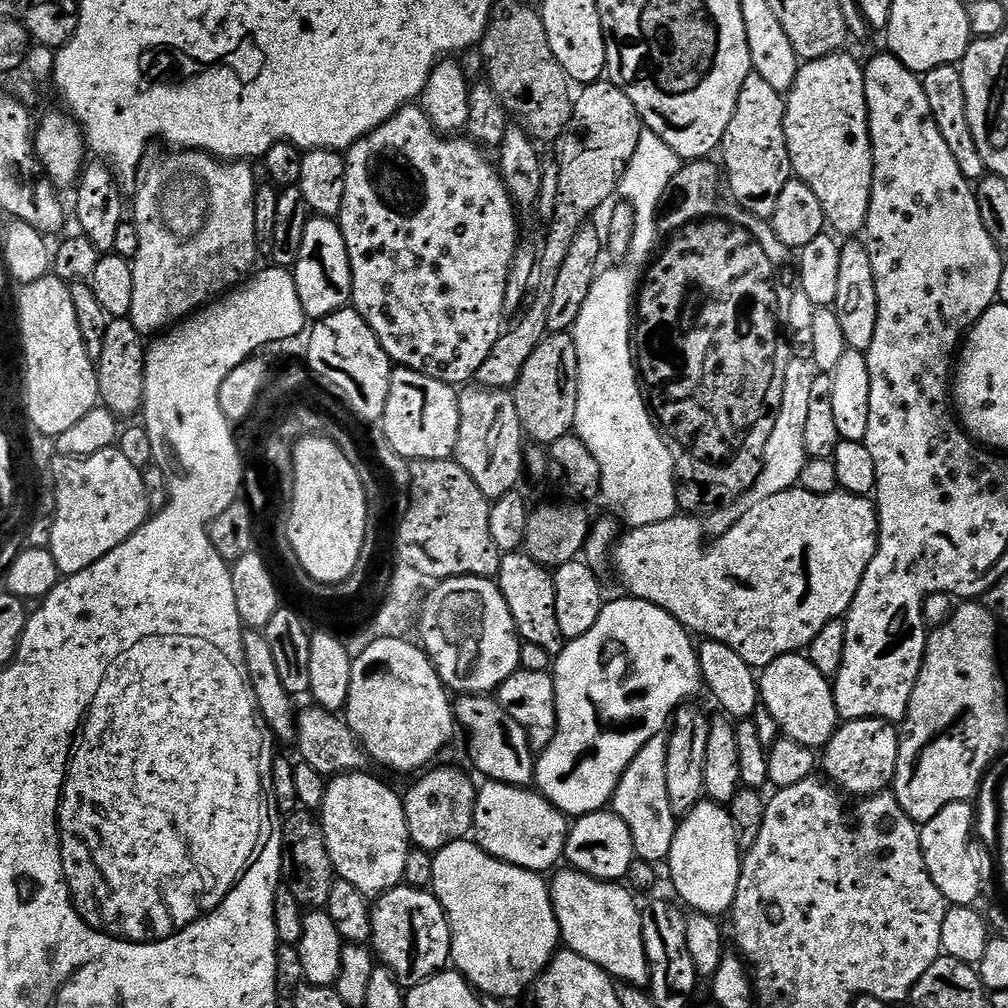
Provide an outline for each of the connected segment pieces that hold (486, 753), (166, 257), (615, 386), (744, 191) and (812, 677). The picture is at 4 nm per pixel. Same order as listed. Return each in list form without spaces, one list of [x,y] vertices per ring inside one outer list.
[[[461,695],[454,704],[455,719],[459,727],[468,728],[472,760],[476,763],[477,770],[489,781],[519,786],[531,785],[538,761],[535,760],[537,757],[529,744],[528,736],[523,726],[510,719],[507,711],[495,699],[488,699],[492,698],[487,695]]]
[[[199,150],[169,152],[172,152],[169,156],[149,166],[136,196],[138,203],[148,204],[153,212],[150,218],[136,224],[140,249],[134,259],[136,289],[130,319],[141,334],[163,333],[225,295],[253,271],[252,263],[256,260],[255,196],[258,180],[252,177],[251,170],[247,168],[249,165],[225,162]]]
[[[614,268],[610,273],[604,271],[601,273],[600,278],[596,279],[594,284],[589,290],[589,294],[581,308],[581,314],[577,318],[572,329],[575,346],[577,348],[577,356],[579,358],[578,370],[578,394],[577,394],[577,408],[575,414],[575,422],[573,426],[573,433],[578,436],[581,441],[588,447],[589,452],[592,453],[595,460],[597,460],[601,470],[601,480],[599,484],[599,493],[614,509],[622,512],[623,516],[627,519],[625,525],[630,528],[645,528],[647,525],[654,525],[658,522],[668,521],[673,516],[679,513],[678,508],[678,494],[676,487],[678,482],[676,480],[676,460],[673,458],[671,445],[665,440],[661,434],[659,427],[655,424],[653,415],[651,414],[647,399],[643,398],[644,395],[642,384],[636,358],[634,355],[634,296],[628,292],[604,292],[606,284],[611,278],[618,284],[628,284],[631,282],[631,276],[622,268]]]
[[[753,70],[738,94],[736,109],[730,118],[730,126],[726,130],[722,145],[722,153],[724,152],[722,168],[726,173],[728,192],[742,202],[746,211],[753,212],[755,216],[761,218],[771,218],[775,214],[779,194],[781,194],[784,184],[790,179],[787,143],[784,141],[784,111],[785,97],[776,92],[765,78]]]
[[[801,653],[780,656],[759,679],[760,700],[778,724],[779,731],[789,740],[813,750],[825,747],[839,727],[835,693],[831,681]]]

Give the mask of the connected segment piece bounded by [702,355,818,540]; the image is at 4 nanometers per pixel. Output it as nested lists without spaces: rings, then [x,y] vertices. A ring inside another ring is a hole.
[[[793,355],[784,366],[784,397],[782,406],[776,413],[776,424],[770,435],[763,458],[763,468],[760,476],[755,479],[750,491],[744,491],[738,498],[717,505],[707,518],[703,519],[704,532],[709,539],[720,539],[732,526],[750,514],[759,503],[766,501],[776,494],[788,491],[795,487],[801,478],[802,470],[808,461],[805,450],[805,434],[807,414],[810,411],[810,395],[818,375],[818,369],[811,359],[803,360],[802,357]]]

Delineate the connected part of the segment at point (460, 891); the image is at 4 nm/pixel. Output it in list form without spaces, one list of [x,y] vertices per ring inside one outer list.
[[[474,842],[447,845],[435,853],[430,888],[444,905],[452,926],[450,960],[455,971],[485,997],[518,998],[551,964],[561,933],[543,875],[520,876],[520,880],[512,880],[516,888],[496,888],[496,880],[492,880],[492,888],[480,888],[480,872],[494,859]]]

